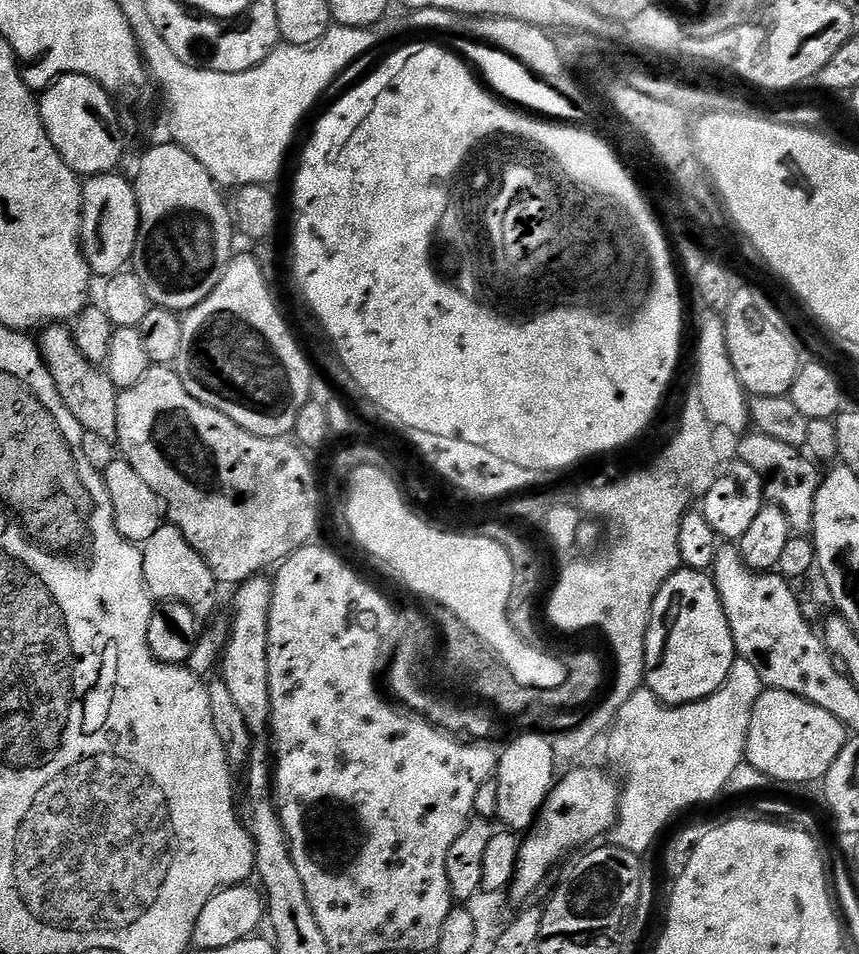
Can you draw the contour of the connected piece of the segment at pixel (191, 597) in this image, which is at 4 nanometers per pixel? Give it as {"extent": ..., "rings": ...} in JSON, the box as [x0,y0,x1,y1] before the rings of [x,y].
{"extent":[142,522,218,622],"rings":[[[165,522],[155,532],[154,538],[142,545],[142,551],[142,574],[153,601],[178,602],[182,606],[190,606],[190,610],[194,610],[197,620],[201,622],[217,615],[215,612],[218,585],[214,574],[210,566],[206,566],[202,554],[198,554],[198,550],[194,550],[194,546],[186,542],[184,535],[172,523]]]}

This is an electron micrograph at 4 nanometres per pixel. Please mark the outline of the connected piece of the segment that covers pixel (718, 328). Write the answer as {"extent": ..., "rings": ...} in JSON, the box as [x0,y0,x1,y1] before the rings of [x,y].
{"extent":[694,314,749,434],"rings":[[[708,314],[708,317],[700,324],[700,333],[696,336],[696,384],[694,384],[694,390],[702,398],[702,410],[706,410],[706,418],[717,429],[725,428],[728,432],[740,434],[749,427],[749,397],[745,393],[738,374],[734,374],[734,362],[730,362],[730,350],[726,346],[723,315]]]}

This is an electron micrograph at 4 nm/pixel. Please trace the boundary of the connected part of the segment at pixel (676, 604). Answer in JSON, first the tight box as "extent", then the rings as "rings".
{"extent":[644,567,738,704],"rings":[[[681,567],[658,590],[646,634],[644,684],[663,704],[698,702],[726,682],[738,659],[716,584],[708,572]]]}

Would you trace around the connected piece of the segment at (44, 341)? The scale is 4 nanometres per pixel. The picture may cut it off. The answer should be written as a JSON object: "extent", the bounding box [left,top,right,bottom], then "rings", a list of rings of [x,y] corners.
{"extent":[38,323,118,445],"rings":[[[63,323],[47,325],[39,333],[38,347],[44,357],[44,365],[54,378],[58,394],[62,394],[62,402],[66,402],[66,410],[74,414],[74,418],[85,432],[98,434],[106,438],[106,442],[115,445],[118,434],[118,390],[114,382],[110,382],[107,371],[91,364],[81,354],[72,337],[71,327]]]}

